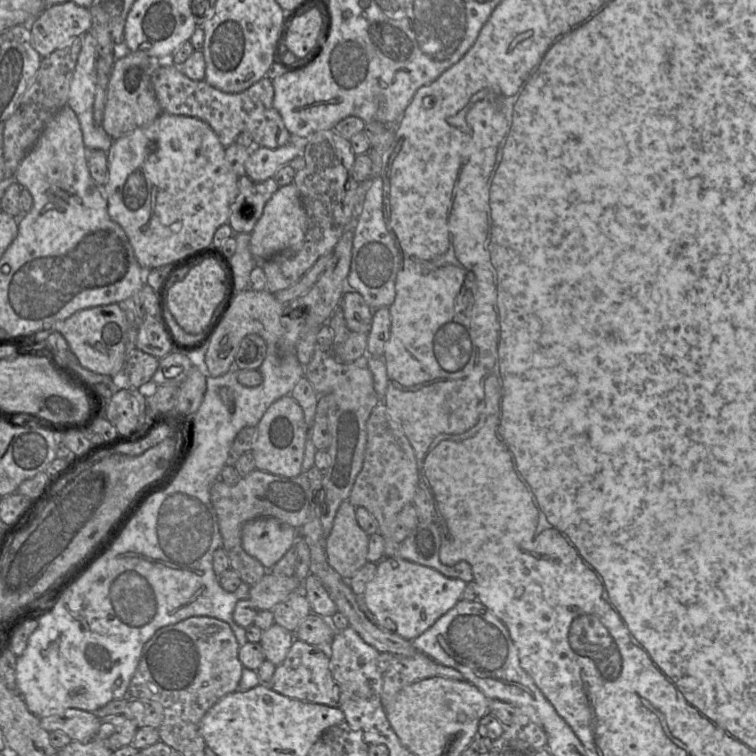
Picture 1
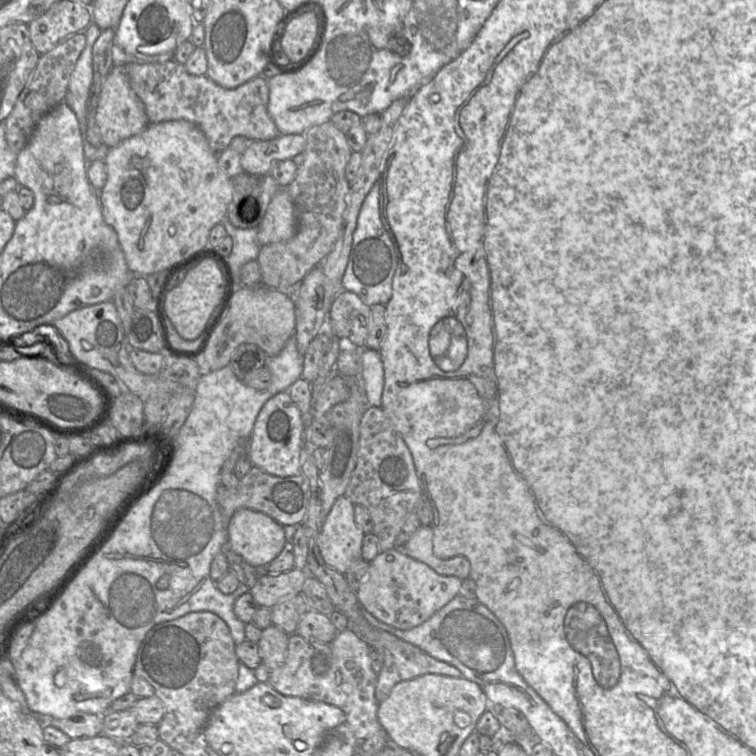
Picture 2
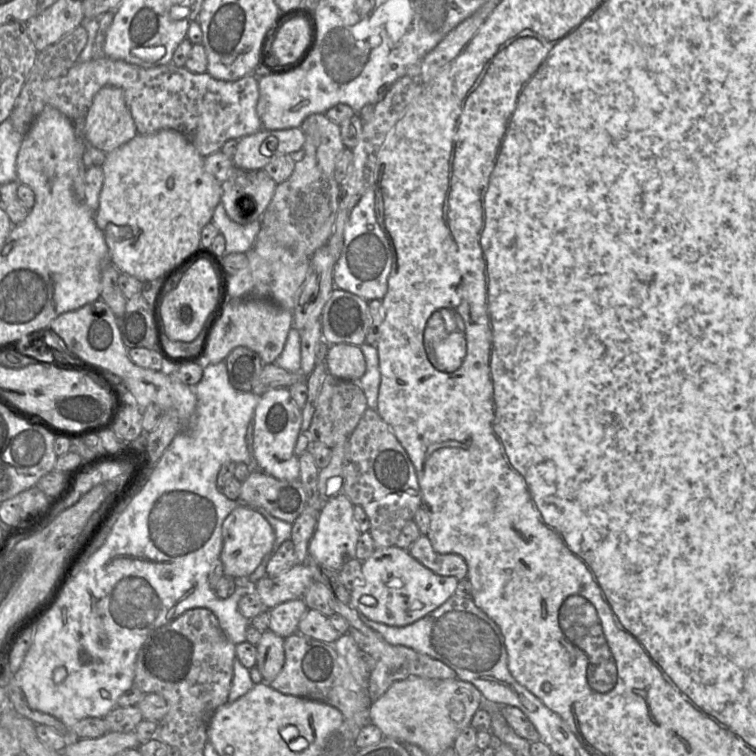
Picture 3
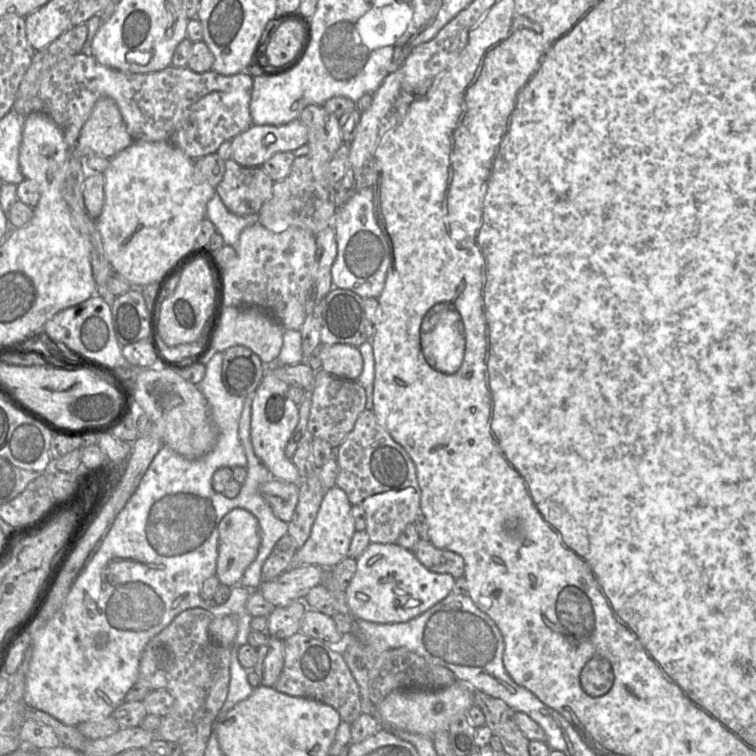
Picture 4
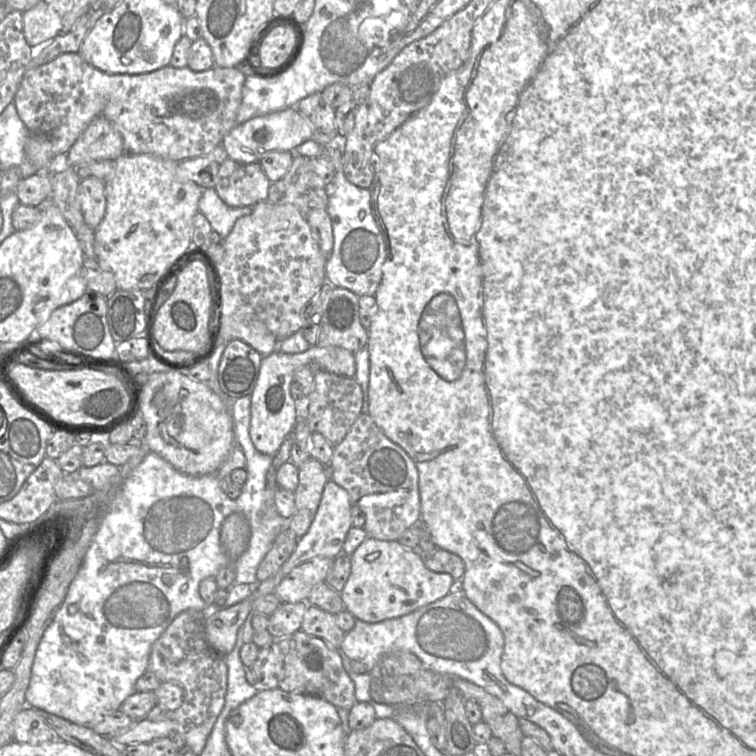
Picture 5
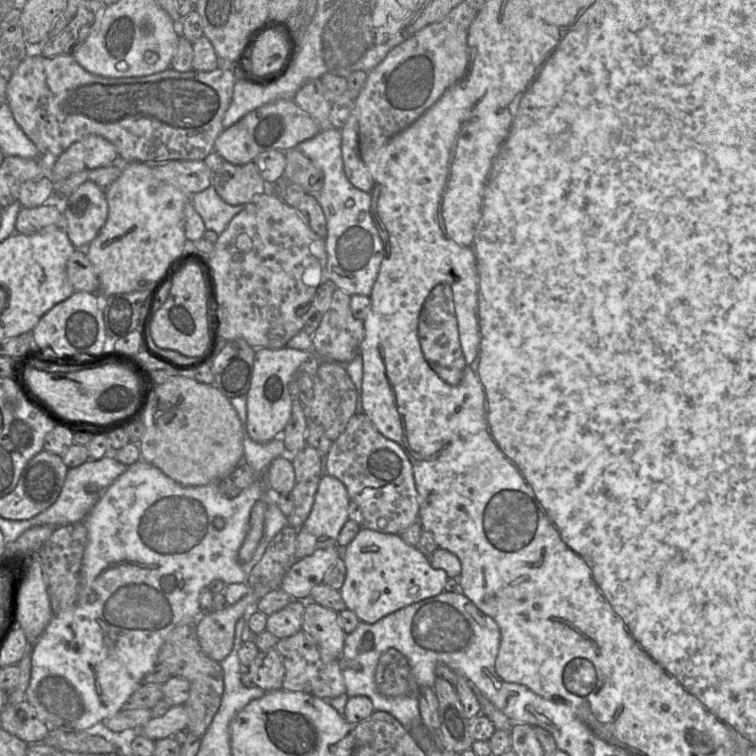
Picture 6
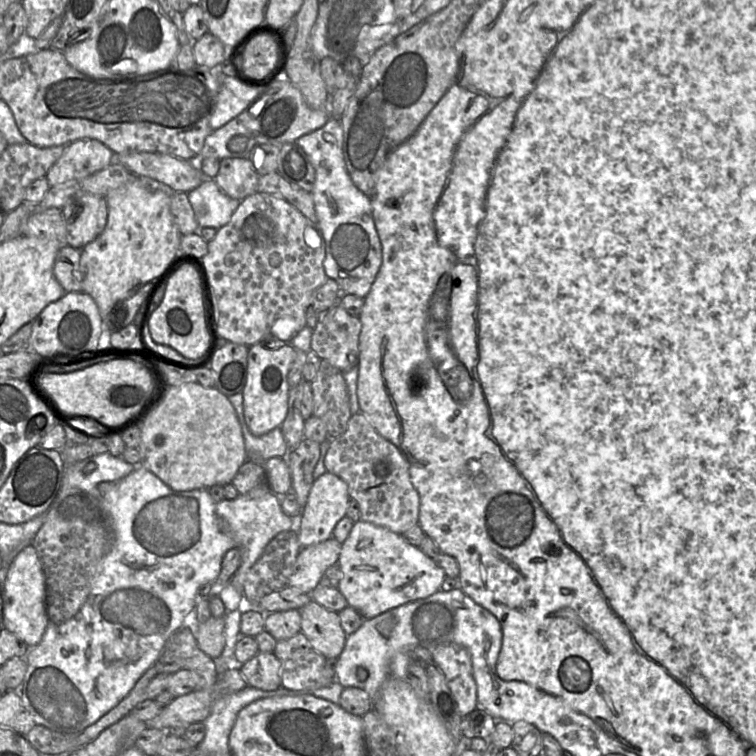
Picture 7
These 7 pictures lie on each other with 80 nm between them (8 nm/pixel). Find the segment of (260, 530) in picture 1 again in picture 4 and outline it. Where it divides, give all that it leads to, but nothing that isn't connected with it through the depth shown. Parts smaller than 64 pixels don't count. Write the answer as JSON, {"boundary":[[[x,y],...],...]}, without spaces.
{"boundary":[[[234,508],[218,526],[219,546],[216,575],[221,584],[233,587],[256,559],[260,547],[260,526],[249,511]]]}

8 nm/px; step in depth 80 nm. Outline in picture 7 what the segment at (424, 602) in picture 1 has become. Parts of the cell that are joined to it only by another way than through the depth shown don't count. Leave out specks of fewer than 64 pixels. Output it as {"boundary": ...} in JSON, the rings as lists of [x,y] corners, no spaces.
{"boundary":[[[363,520],[353,524],[349,536],[341,545],[337,564],[342,571],[337,589],[346,598],[348,606],[358,611],[363,619],[371,619],[398,606],[429,597],[440,590],[446,578],[444,570],[420,548],[408,543],[403,535]]]}

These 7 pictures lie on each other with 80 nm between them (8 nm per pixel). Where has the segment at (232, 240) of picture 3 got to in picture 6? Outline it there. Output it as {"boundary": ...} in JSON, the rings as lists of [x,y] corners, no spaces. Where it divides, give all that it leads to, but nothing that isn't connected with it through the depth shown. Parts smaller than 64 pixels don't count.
{"boundary":[[[213,185],[191,196],[194,210],[201,216],[206,230],[220,235],[232,218],[241,212],[245,205],[227,204],[218,195]]]}

